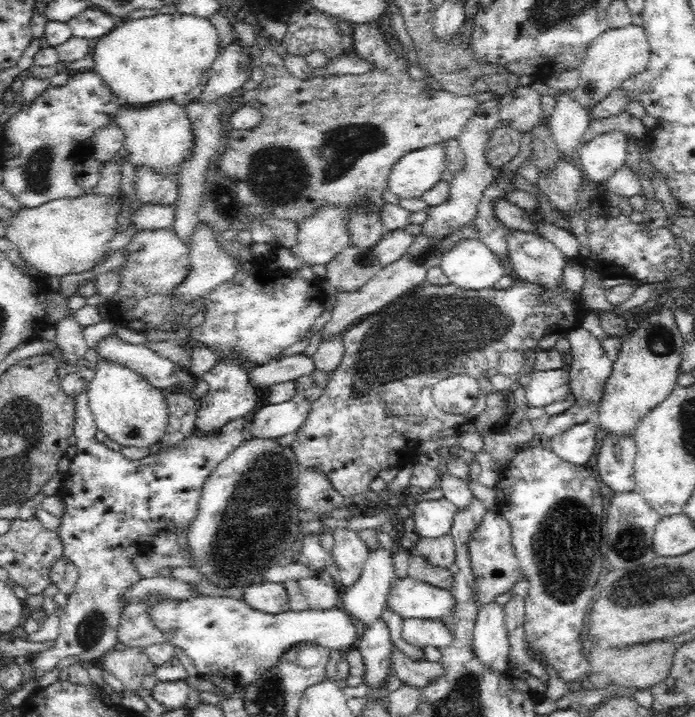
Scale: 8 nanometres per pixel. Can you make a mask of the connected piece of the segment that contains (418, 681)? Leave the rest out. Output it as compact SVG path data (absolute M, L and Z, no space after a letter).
M392 646L391 667L394 674L407 686L414 686L422 690L444 676L444 669L440 662L428 660L414 661L405 656L396 646Z

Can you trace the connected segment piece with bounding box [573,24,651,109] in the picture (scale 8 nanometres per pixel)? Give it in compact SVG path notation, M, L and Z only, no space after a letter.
M633 24L624 28L608 28L597 36L588 47L582 64L577 68L580 73L578 88L575 88L574 98L584 107L592 108L600 100L604 100L618 86L628 82L633 76L646 68L651 48L644 27Z

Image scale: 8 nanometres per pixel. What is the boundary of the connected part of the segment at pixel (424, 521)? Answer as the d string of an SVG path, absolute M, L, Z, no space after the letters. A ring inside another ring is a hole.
M446 497L418 502L413 510L415 532L419 538L434 538L451 531L456 505Z

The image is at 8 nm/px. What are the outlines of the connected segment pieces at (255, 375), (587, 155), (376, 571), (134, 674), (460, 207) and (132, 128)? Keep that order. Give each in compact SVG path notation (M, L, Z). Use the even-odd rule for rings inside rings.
M303 352L282 357L280 360L270 360L263 365L252 365L249 370L251 385L258 390L260 396L265 398L266 390L272 384L296 381L298 377L312 375L315 364L312 356Z
M620 131L606 132L583 143L576 156L585 180L604 185L608 178L625 166L630 137Z
M378 546L377 549L368 552L368 559L365 561L363 571L359 579L347 589L341 590L340 606L351 616L351 619L363 634L364 629L374 624L382 616L382 610L387 606L387 594L391 587L392 579L395 576L395 568L392 559L392 551Z
M124 647L106 653L99 659L98 665L101 669L106 669L112 673L112 676L124 685L125 690L138 692L143 689L145 661L145 656L139 649Z
M498 97L481 102L475 115L464 125L462 132L457 136L459 145L466 156L466 168L462 168L458 174L453 174L452 180L449 181L450 198L446 200L446 203L442 202L429 207L428 219L422 224L421 234L424 237L431 238L431 240L442 240L453 233L458 233L459 229L469 226L476 218L483 194L486 188L493 184L496 176L496 169L490 167L486 161L485 147L490 133L503 124L499 118L498 102Z
M175 99L160 100L142 108L120 103L115 123L125 136L123 148L116 154L116 160L128 161L135 168L148 167L158 175L177 176L181 172L183 161L193 154L192 123L184 107L178 105Z

